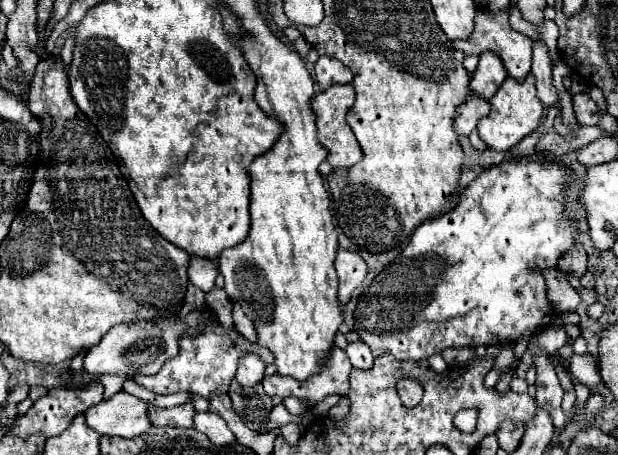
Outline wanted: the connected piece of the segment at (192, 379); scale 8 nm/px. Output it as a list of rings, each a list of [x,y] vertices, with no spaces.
[[[218,322],[216,326],[206,326],[200,336],[186,334],[180,340],[180,354],[172,360],[168,360],[162,370],[154,376],[134,376],[132,380],[156,394],[170,394],[170,392],[194,392],[204,398],[212,394],[212,390],[224,390],[228,392],[228,386],[236,374],[236,362],[242,354],[254,352],[258,354],[266,365],[274,363],[273,354],[258,344],[248,342],[240,332],[222,328]]]

